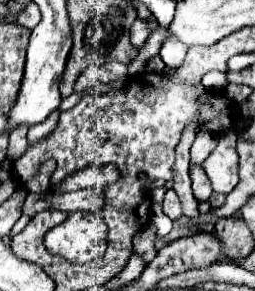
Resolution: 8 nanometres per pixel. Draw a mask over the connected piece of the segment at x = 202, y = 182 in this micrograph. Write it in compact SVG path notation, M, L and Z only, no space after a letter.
M192 165L190 167L190 177L192 177L192 189L194 189L194 197L208 201L208 197L212 195L212 185L210 179L206 175L206 171L202 169L202 165Z

